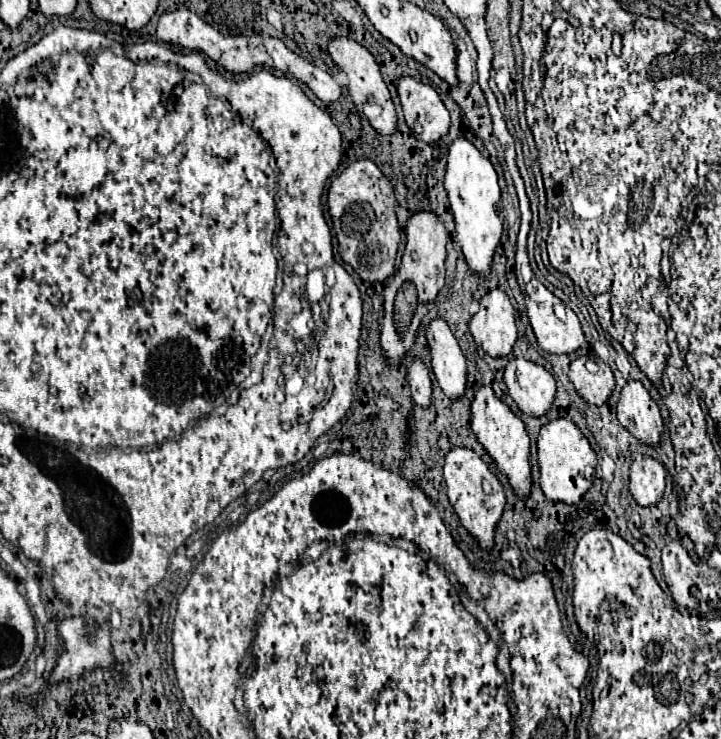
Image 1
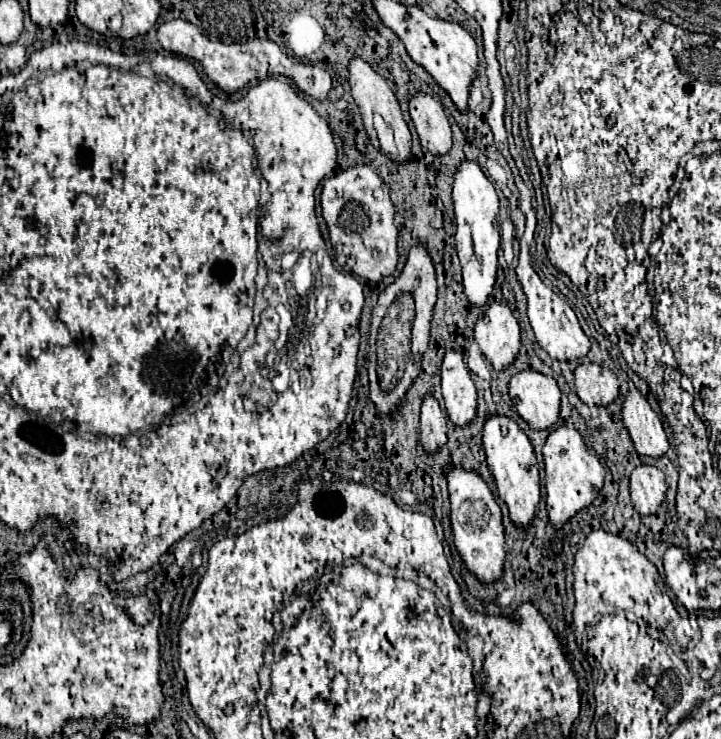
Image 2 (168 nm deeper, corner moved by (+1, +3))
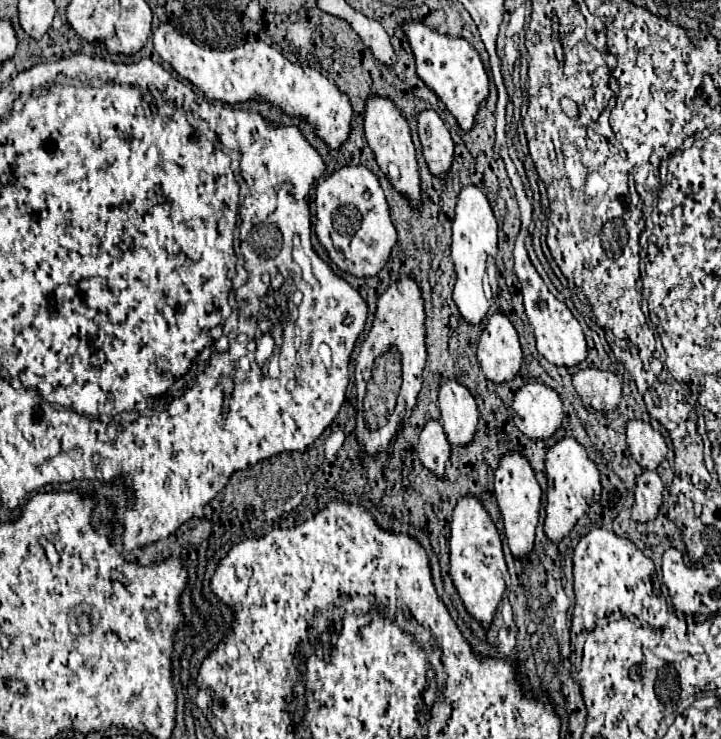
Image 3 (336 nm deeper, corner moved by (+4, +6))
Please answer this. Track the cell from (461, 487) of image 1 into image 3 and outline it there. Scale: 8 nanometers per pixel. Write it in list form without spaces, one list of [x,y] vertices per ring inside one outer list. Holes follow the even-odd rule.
[[[463,495],[459,497],[453,519],[451,519],[451,537],[449,537],[449,551],[451,551],[451,579],[457,587],[467,611],[479,619],[483,625],[489,625],[497,603],[505,593],[505,575],[507,565],[501,549],[499,531],[483,507],[481,497],[477,495]]]

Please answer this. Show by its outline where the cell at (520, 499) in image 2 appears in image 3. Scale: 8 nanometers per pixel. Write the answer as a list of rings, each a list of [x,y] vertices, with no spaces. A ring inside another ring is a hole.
[[[507,451],[495,469],[495,497],[503,515],[507,543],[511,547],[513,557],[523,557],[533,549],[535,541],[535,527],[539,521],[539,507],[541,507],[541,487],[531,471],[531,465],[519,451]]]

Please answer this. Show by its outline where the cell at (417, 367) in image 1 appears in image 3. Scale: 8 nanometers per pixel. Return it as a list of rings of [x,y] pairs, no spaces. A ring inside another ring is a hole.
[[[429,419],[419,435],[417,443],[417,453],[421,463],[433,471],[437,477],[443,477],[445,473],[445,461],[449,459],[451,447],[447,441],[447,435],[437,419]]]

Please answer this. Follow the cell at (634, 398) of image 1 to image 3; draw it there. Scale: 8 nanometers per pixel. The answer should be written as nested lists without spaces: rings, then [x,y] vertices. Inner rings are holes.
[[[631,419],[627,425],[627,445],[633,459],[645,469],[657,469],[667,455],[665,439],[659,431],[641,419]]]

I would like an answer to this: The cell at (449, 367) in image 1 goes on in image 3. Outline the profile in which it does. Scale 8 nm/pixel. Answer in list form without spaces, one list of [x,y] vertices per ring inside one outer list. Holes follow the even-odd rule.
[[[447,379],[439,389],[441,425],[449,443],[467,445],[477,429],[479,409],[475,397],[457,379]]]

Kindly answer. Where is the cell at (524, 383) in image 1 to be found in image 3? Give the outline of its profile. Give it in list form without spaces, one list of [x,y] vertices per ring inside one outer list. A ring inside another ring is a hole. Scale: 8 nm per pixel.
[[[529,381],[513,399],[513,421],[531,439],[551,437],[563,419],[563,401],[545,383]]]

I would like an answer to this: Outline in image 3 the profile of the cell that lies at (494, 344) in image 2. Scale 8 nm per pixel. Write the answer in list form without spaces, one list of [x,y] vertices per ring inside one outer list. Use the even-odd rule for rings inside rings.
[[[497,311],[489,317],[489,323],[485,325],[479,339],[477,359],[485,377],[493,383],[511,381],[521,369],[523,353],[519,335],[503,313]]]

